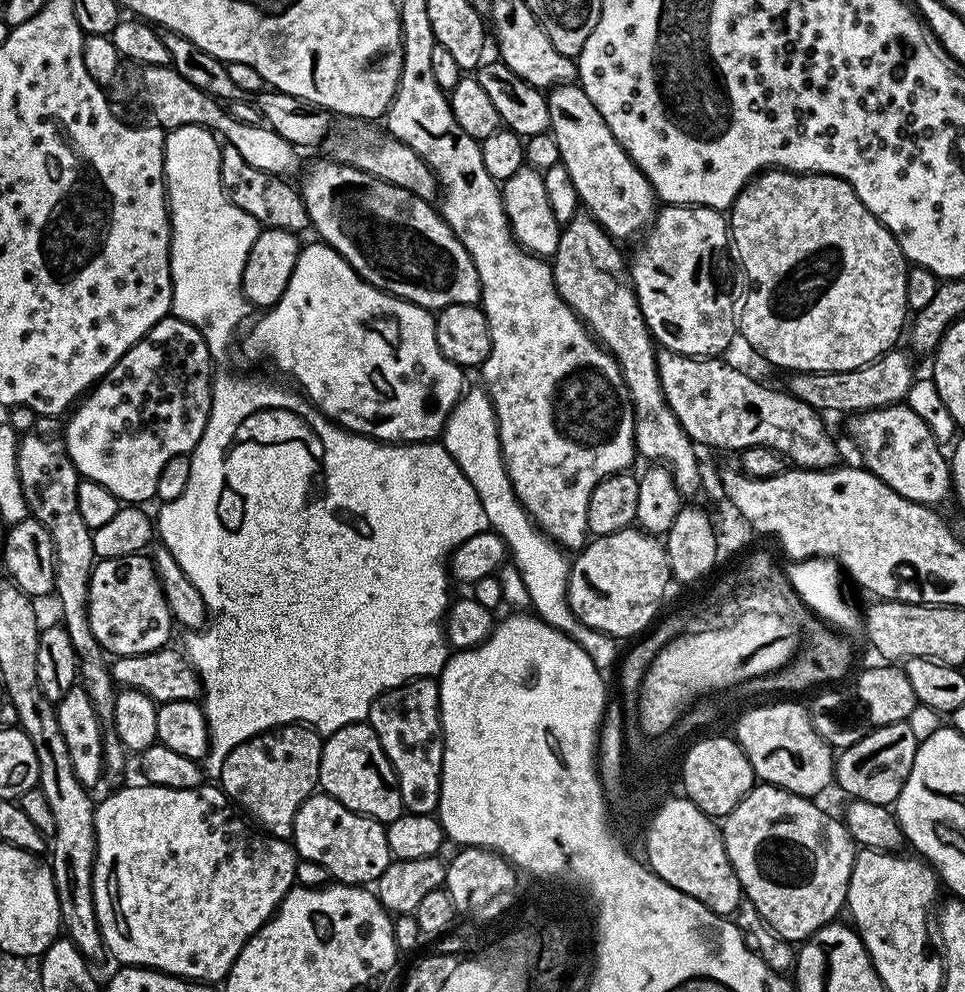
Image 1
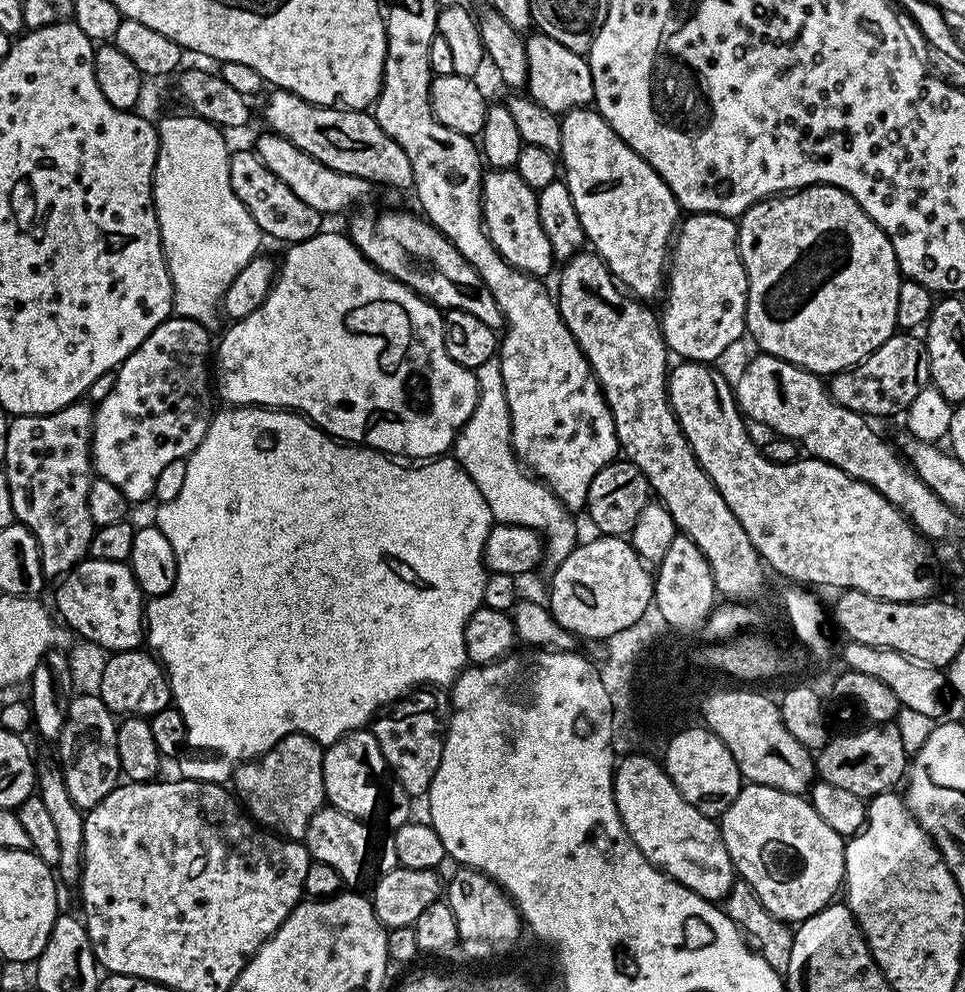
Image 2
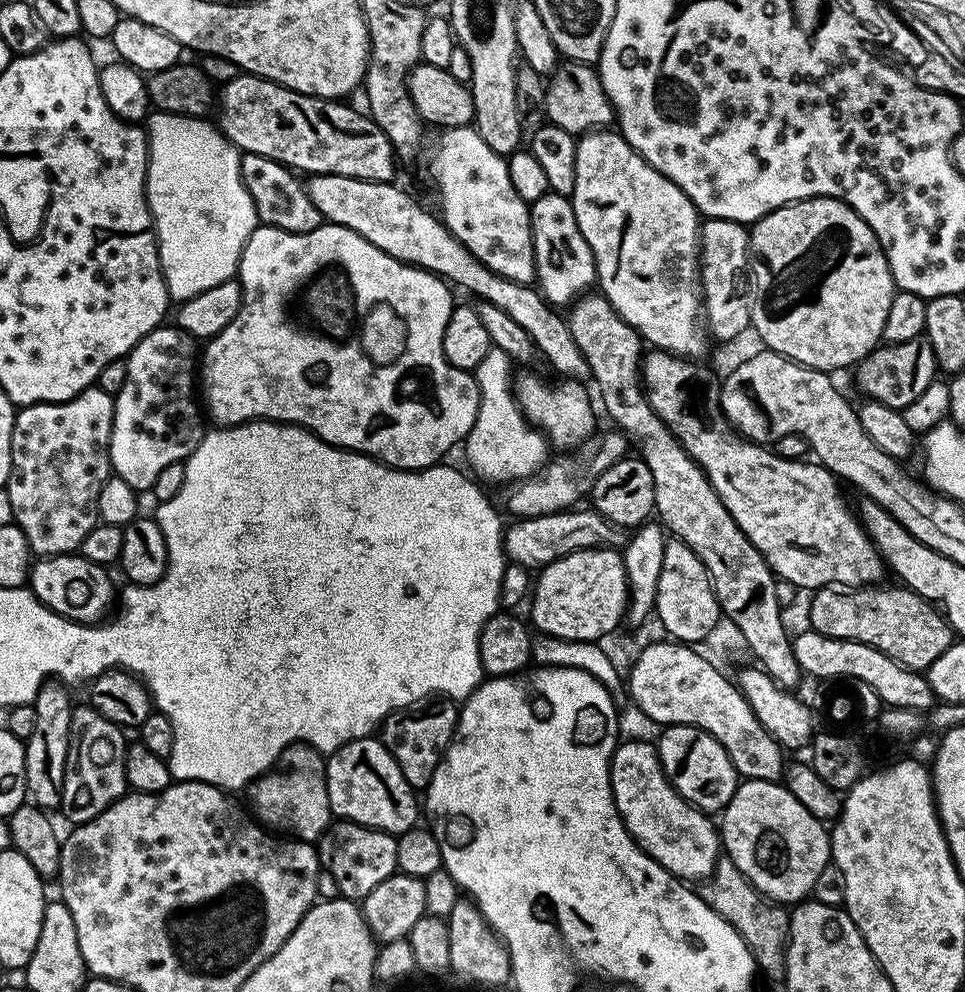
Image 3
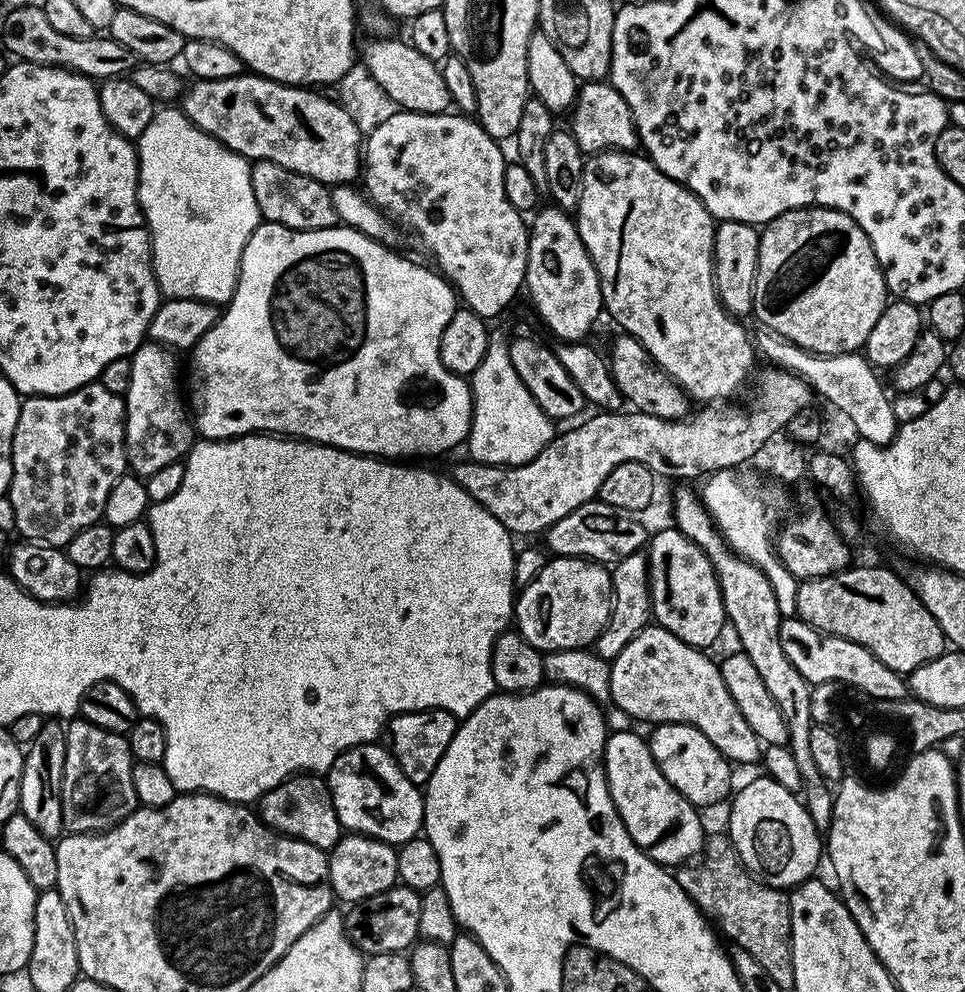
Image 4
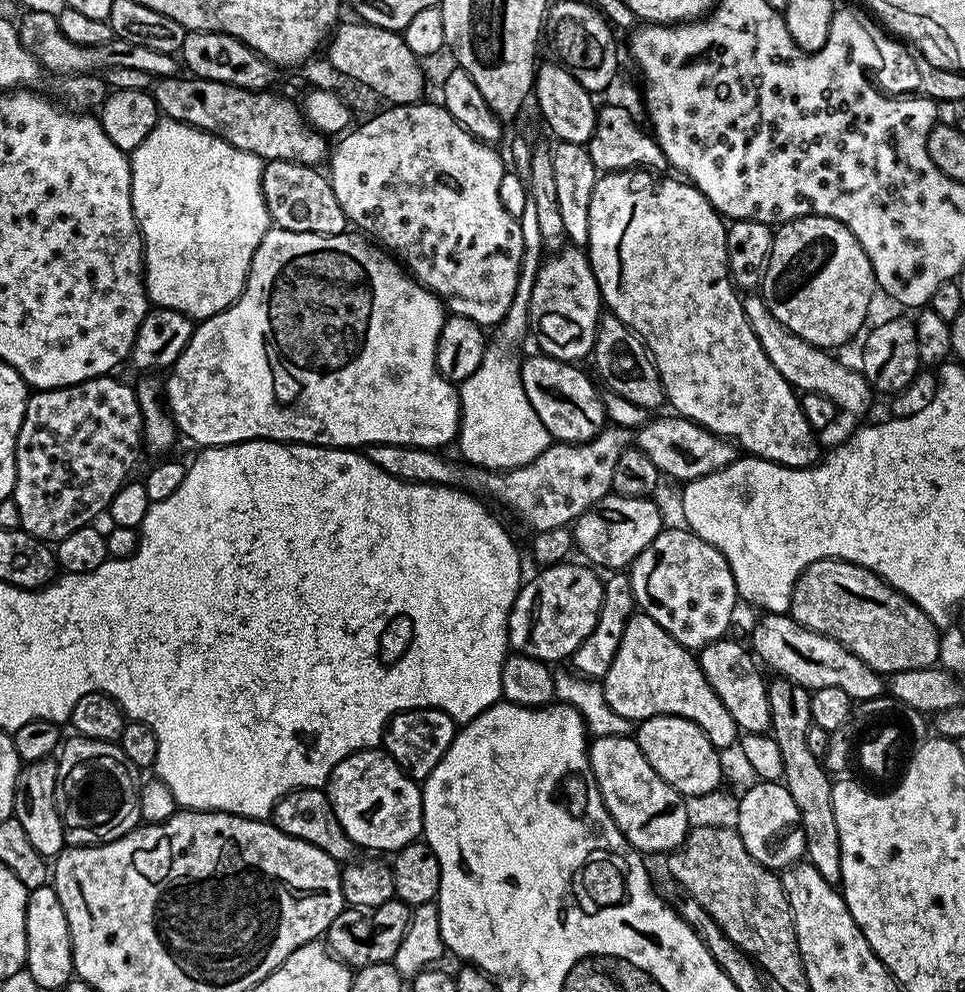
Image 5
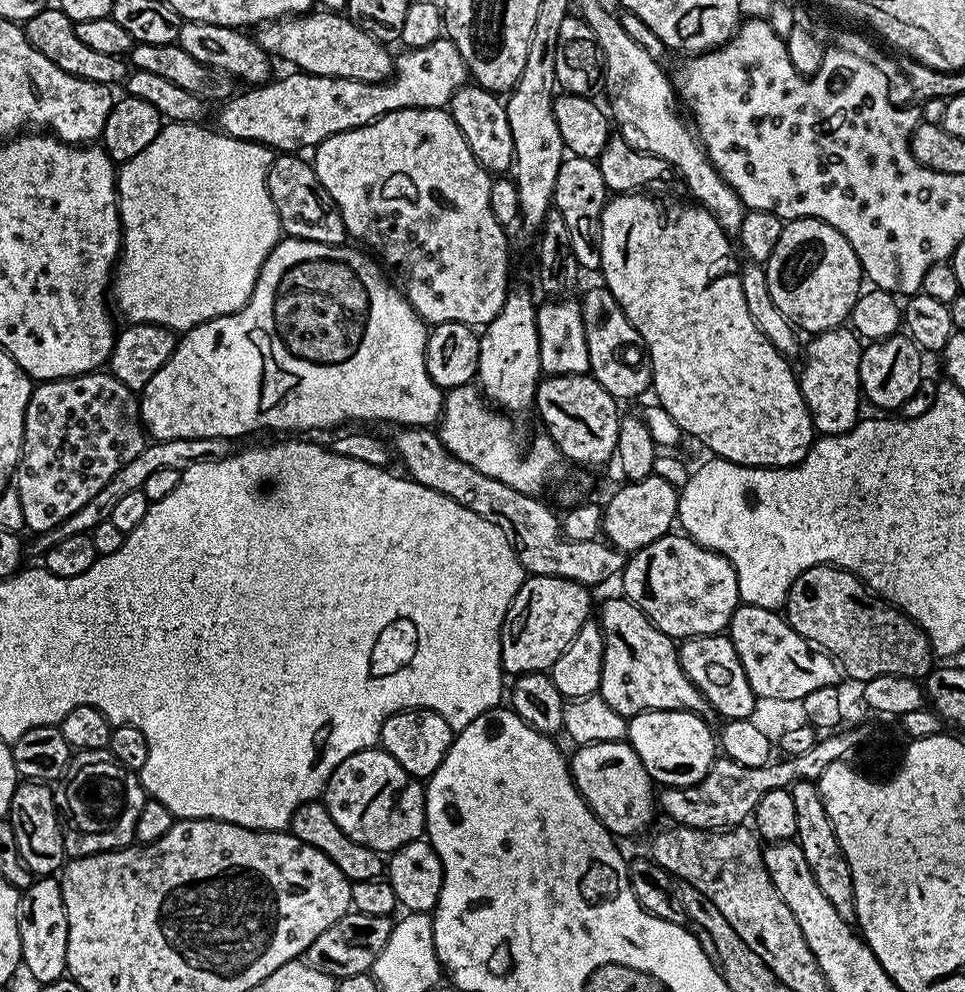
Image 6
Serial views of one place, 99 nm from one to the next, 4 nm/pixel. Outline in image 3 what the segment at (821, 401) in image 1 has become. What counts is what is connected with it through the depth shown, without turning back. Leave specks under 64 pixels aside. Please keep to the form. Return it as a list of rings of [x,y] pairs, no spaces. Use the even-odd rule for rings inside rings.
[[[927,338],[902,342],[901,344],[885,343],[855,365],[856,384],[869,400],[877,400],[891,408],[903,409],[934,383],[938,376],[934,350]]]

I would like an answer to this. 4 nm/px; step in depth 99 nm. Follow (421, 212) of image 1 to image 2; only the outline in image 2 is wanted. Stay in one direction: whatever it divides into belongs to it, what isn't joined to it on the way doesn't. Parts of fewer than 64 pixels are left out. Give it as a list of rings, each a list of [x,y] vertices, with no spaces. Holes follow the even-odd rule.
[[[364,208],[361,212],[353,211],[352,232],[350,239],[353,246],[358,249],[369,262],[388,276],[393,276],[398,282],[405,284],[411,292],[416,292],[435,304],[441,310],[457,308],[466,310],[466,314],[474,314],[474,318],[482,318],[486,326],[497,330],[505,327],[504,315],[487,286],[480,281],[480,275],[475,268],[471,268],[462,258],[462,254],[444,237],[436,227],[423,215],[412,212],[380,212],[376,213],[372,208]]]

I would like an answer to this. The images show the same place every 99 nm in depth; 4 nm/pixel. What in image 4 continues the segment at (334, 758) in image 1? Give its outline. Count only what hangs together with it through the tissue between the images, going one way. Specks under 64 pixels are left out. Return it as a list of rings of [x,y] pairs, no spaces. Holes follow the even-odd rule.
[[[379,743],[351,745],[332,762],[326,779],[341,829],[399,846],[421,835],[424,797],[418,785],[402,774],[391,751]]]

